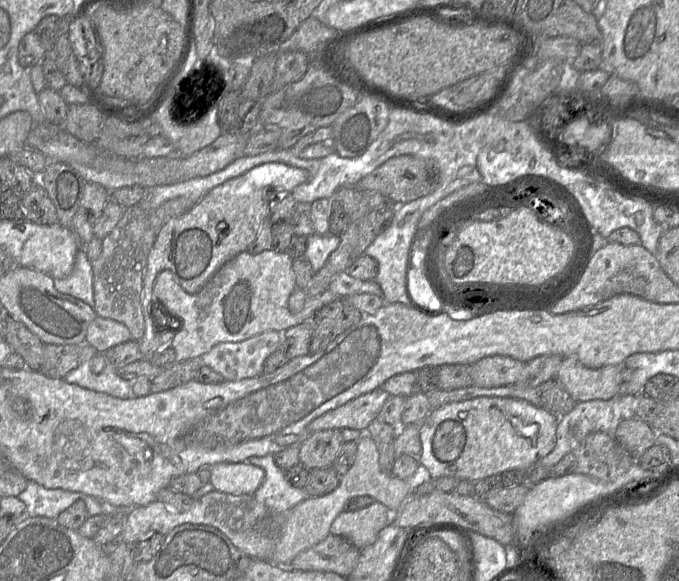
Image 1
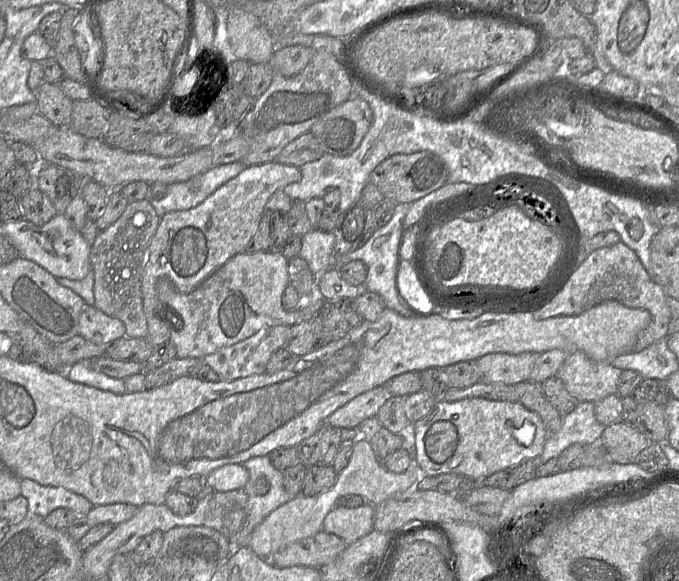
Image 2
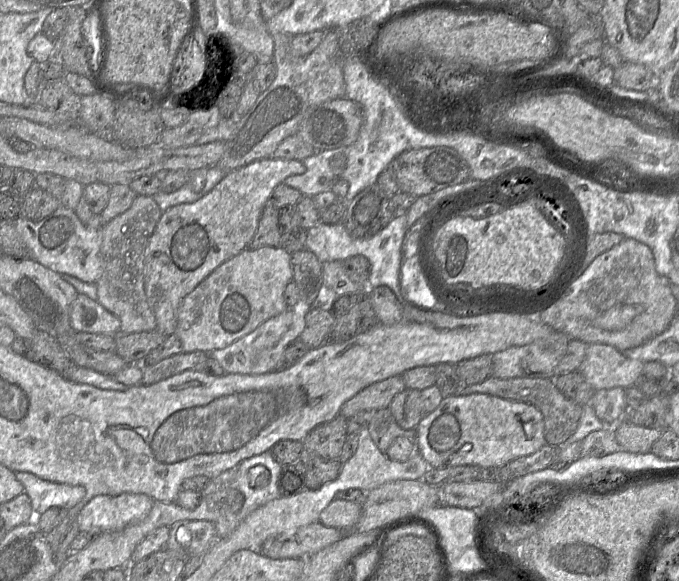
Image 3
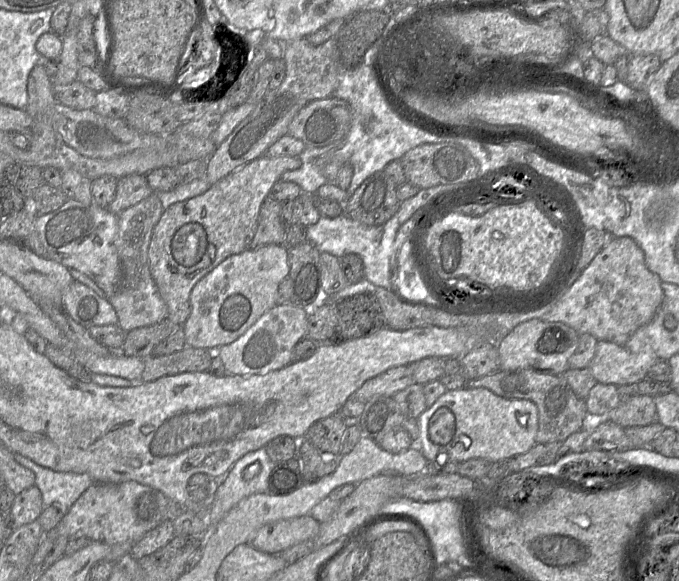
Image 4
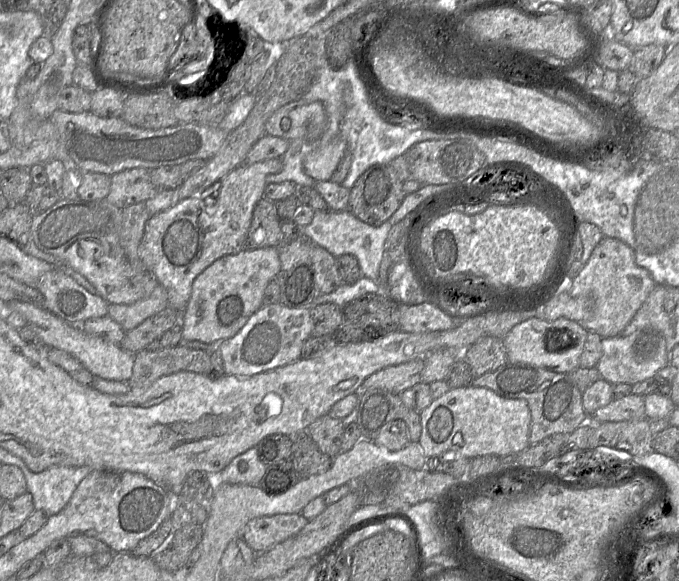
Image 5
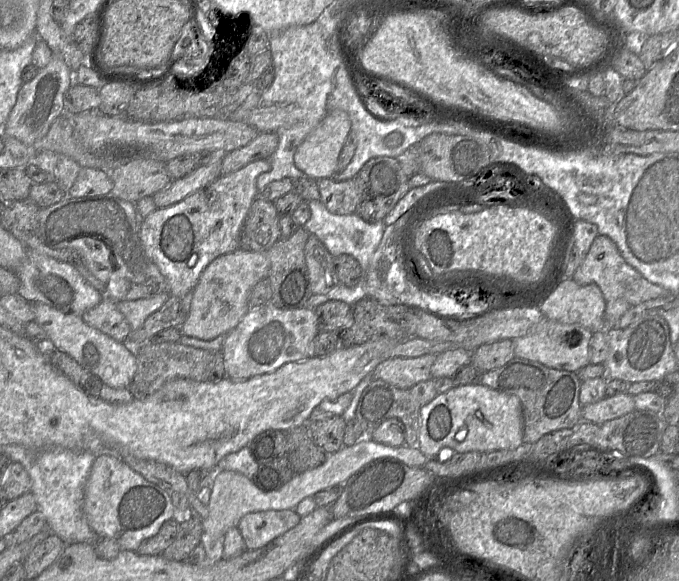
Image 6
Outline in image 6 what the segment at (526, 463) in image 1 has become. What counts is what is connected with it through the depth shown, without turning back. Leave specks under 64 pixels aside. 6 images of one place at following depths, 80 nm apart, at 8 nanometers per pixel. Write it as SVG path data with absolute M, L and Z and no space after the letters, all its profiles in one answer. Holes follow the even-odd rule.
M481 383L454 386L420 409L418 448L427 459L446 461L446 453L516 449L523 443L520 399Z

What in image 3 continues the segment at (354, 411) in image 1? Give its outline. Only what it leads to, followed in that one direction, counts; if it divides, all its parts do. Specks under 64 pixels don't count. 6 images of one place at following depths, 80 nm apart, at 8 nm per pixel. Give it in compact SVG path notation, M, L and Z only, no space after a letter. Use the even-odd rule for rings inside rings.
M401 375L389 377L362 389L341 407L340 415L351 419L356 413L388 408L393 398L404 391L406 385Z

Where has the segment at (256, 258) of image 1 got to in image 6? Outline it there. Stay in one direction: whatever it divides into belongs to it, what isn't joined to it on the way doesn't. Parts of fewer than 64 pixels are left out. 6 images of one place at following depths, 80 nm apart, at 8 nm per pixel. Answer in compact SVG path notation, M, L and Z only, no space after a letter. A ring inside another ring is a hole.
M237 249L217 257L201 273L192 291L190 309L180 328L182 335L202 340L227 335L250 310L249 294L259 281L267 278L269 270L270 259L266 251Z

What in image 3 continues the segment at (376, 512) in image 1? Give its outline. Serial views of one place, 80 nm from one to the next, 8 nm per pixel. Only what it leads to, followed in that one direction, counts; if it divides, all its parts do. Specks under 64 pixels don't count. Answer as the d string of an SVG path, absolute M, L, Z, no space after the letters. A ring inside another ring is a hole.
M334 499L320 513L319 521L327 527L351 532L362 514L362 504Z

